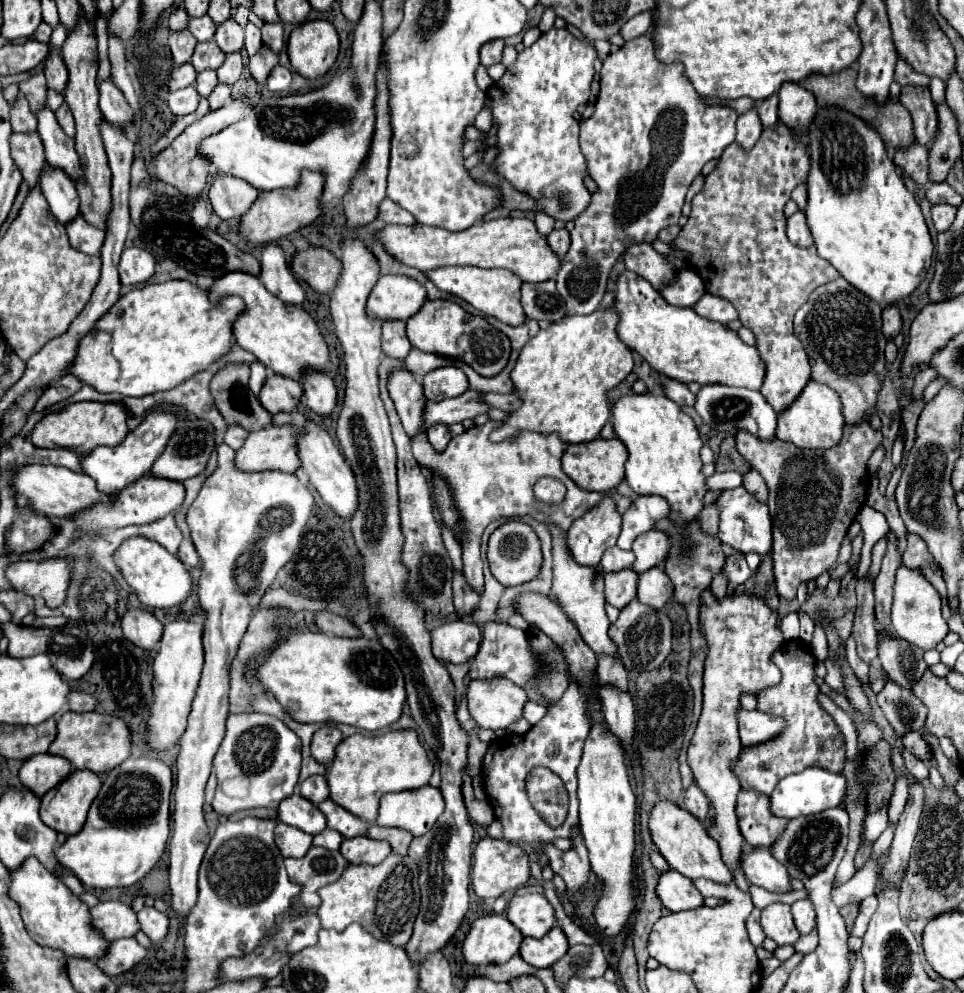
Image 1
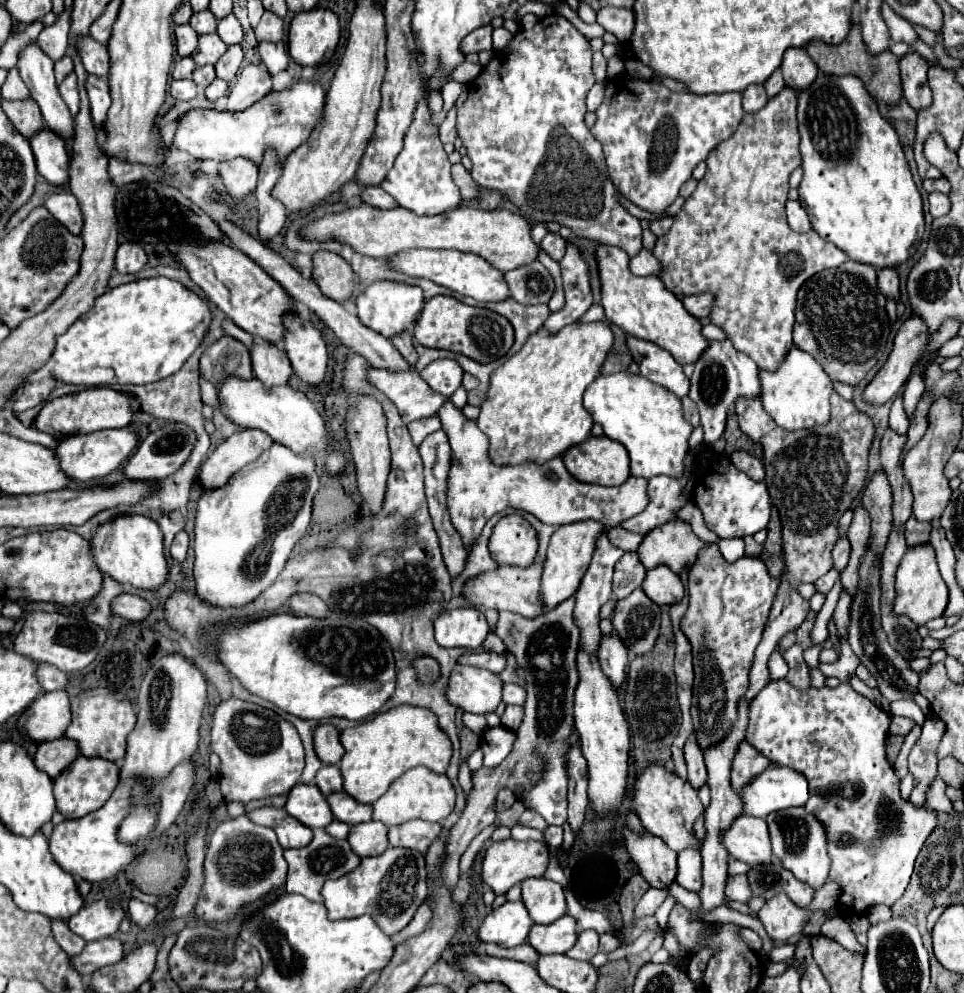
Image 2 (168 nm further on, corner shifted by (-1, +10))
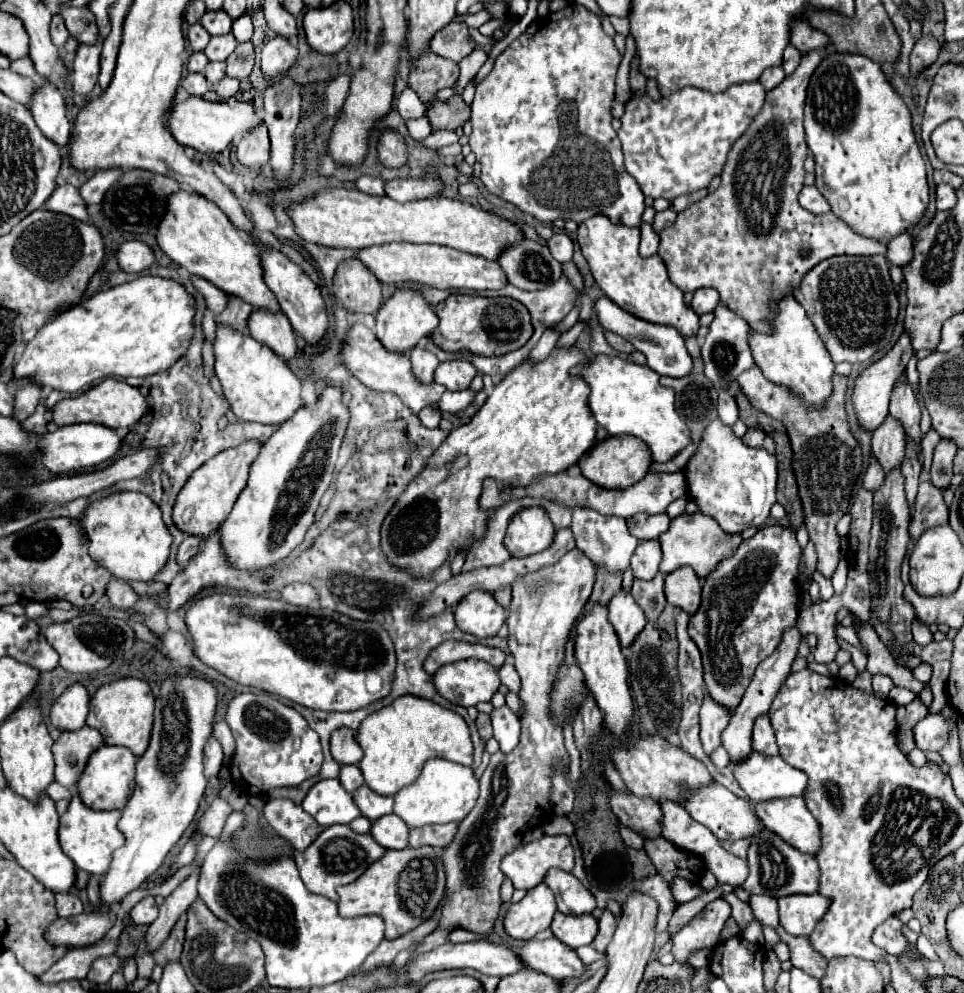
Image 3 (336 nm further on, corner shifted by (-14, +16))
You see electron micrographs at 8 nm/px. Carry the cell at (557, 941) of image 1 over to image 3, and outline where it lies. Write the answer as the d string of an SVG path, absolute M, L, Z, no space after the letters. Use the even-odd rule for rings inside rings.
M556 912L550 928L552 928L554 936L560 942L564 942L566 946L580 948L580 946L592 944L594 936L598 934L598 920L594 914L566 916L562 912Z

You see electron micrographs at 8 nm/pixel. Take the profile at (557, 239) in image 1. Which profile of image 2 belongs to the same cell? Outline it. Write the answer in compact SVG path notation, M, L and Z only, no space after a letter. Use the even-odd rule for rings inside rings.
M547 232L547 236L541 240L541 248L559 262L565 256L565 238L561 238L561 234Z

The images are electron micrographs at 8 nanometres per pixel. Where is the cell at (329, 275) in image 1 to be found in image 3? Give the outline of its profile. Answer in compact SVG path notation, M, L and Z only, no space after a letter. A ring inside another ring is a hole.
M356 258L338 266L334 276L334 298L354 314L376 314L384 302L380 282Z

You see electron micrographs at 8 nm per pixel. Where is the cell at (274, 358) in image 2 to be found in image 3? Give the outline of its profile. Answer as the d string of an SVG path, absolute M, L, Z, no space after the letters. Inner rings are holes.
M260 308L252 310L248 318L248 332L258 342L270 346L284 360L296 354L294 330L282 312L262 312Z

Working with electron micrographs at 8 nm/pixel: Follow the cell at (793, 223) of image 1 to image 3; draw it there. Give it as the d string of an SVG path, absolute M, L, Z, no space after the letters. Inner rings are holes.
M804 186L800 190L800 196L798 196L798 202L802 208L814 212L814 214L826 214L830 212L830 204L826 202L826 198L818 192L816 186Z

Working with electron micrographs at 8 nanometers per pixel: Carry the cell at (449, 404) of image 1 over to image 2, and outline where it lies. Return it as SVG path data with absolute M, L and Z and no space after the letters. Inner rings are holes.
M371 368L369 380L397 406L405 424L435 416L437 410L449 400L431 390L429 384L421 380L417 370L387 372Z

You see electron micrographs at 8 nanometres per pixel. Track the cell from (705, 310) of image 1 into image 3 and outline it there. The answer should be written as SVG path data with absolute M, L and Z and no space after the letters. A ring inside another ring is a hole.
M698 288L694 292L694 298L692 298L692 310L696 314L714 312L718 302L720 302L720 296L718 296L716 290L712 290L712 288Z

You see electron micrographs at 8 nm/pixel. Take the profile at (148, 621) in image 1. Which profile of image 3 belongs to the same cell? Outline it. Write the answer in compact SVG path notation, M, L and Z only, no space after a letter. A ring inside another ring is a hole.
M116 492L92 502L84 510L78 524L84 532L84 540L88 542L90 558L100 566L108 568L116 576L110 580L106 588L110 604L120 610L130 610L138 600L138 594L126 582L130 580L150 582L154 574L162 570L170 554L172 536L168 534L168 528L162 522L160 508L148 496L142 496L138 492Z

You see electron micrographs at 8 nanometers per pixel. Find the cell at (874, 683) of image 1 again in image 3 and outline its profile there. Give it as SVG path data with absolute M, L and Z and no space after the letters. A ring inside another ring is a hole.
M880 674L872 678L872 684L874 684L874 696L878 696L878 698L882 698L882 700L888 698L890 688L894 686L892 680L890 680L888 676L880 676Z

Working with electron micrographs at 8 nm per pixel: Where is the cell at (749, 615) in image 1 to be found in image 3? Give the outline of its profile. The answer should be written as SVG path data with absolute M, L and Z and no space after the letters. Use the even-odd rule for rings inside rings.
M766 524L704 580L702 604L690 618L688 632L702 654L708 694L730 710L740 704L762 658L770 656L782 632L796 624L800 552L792 528Z

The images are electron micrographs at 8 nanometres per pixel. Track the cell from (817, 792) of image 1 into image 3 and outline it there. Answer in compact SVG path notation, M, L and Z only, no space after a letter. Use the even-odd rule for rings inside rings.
M754 750L744 762L732 762L732 770L750 802L802 796L808 784L806 774L786 764L780 756L766 756Z

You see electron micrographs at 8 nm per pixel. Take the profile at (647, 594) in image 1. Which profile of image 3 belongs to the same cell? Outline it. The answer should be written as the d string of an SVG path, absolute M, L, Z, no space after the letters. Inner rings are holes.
M690 566L666 574L666 600L672 606L682 608L690 616L698 610L702 584Z

